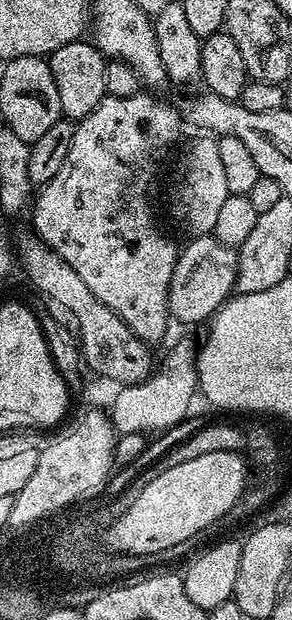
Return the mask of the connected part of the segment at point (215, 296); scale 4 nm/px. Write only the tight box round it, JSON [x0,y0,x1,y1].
[169,234,237,323]

